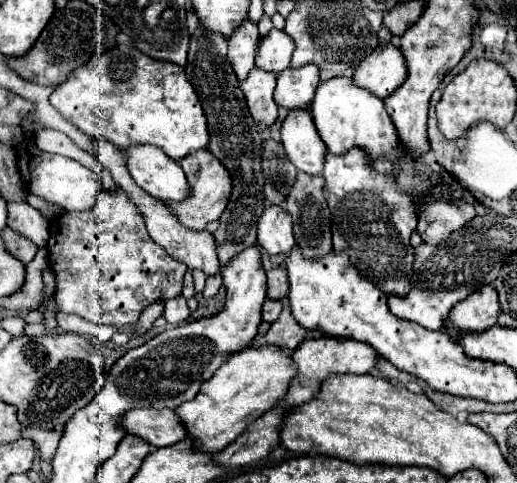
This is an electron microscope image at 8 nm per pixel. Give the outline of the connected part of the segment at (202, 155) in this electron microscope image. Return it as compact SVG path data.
M208 149L196 151L190 157L184 157L180 161L188 183L192 185L192 197L182 205L182 217L180 217L180 203L172 203L170 207L174 209L174 213L178 215L180 223L190 225L192 229L200 231L206 227L206 223L216 221L220 217L220 213L226 209L228 205L228 197L232 193L232 177L228 177L228 169L224 169L224 165L220 161L216 161L216 157L212 157L212 153L208 153Z

